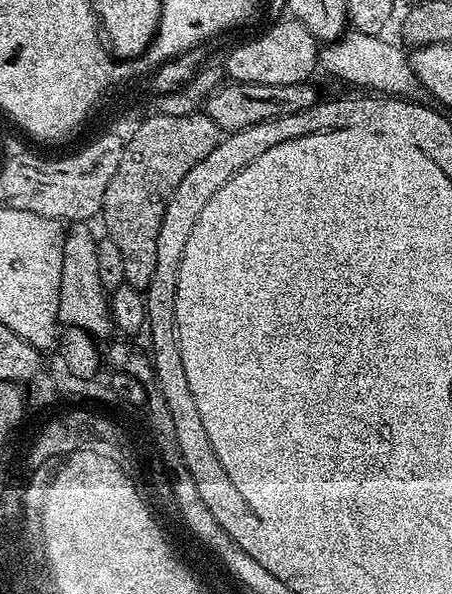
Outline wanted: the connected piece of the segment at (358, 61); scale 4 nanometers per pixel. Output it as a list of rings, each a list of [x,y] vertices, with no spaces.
[[[345,32],[335,40],[329,41],[328,46],[319,51],[318,66],[321,71],[333,74],[336,78],[341,78],[344,82],[349,82],[352,86],[361,86],[364,90],[377,90],[375,93],[380,96],[412,96],[418,90],[416,76],[412,71],[412,64],[407,53],[403,54],[392,42],[387,42],[387,37],[378,34],[357,34],[355,32]]]

